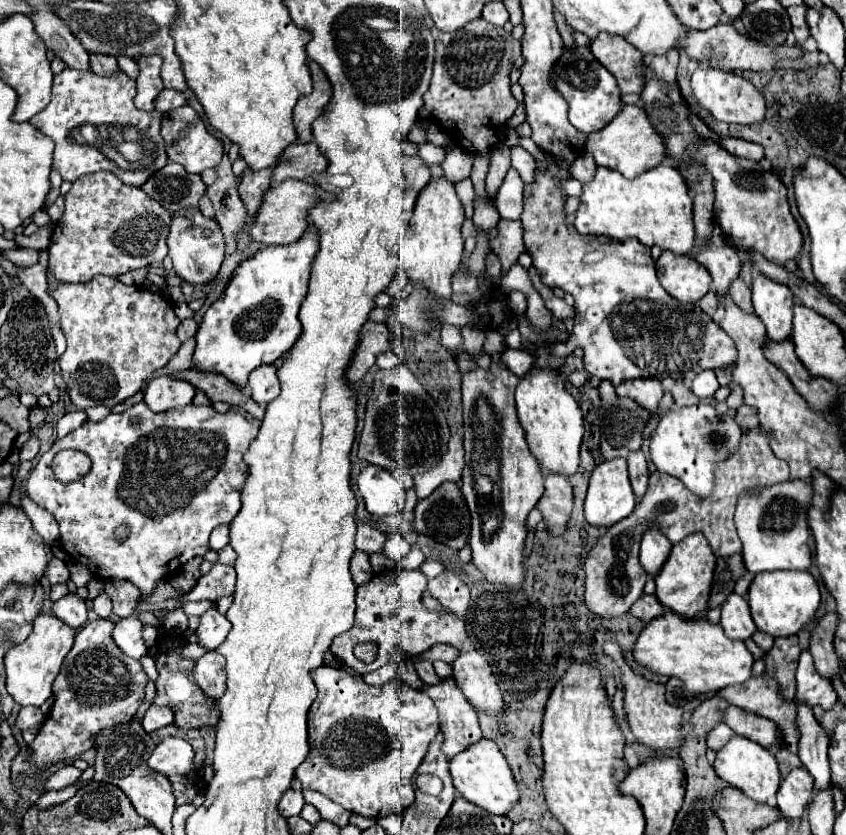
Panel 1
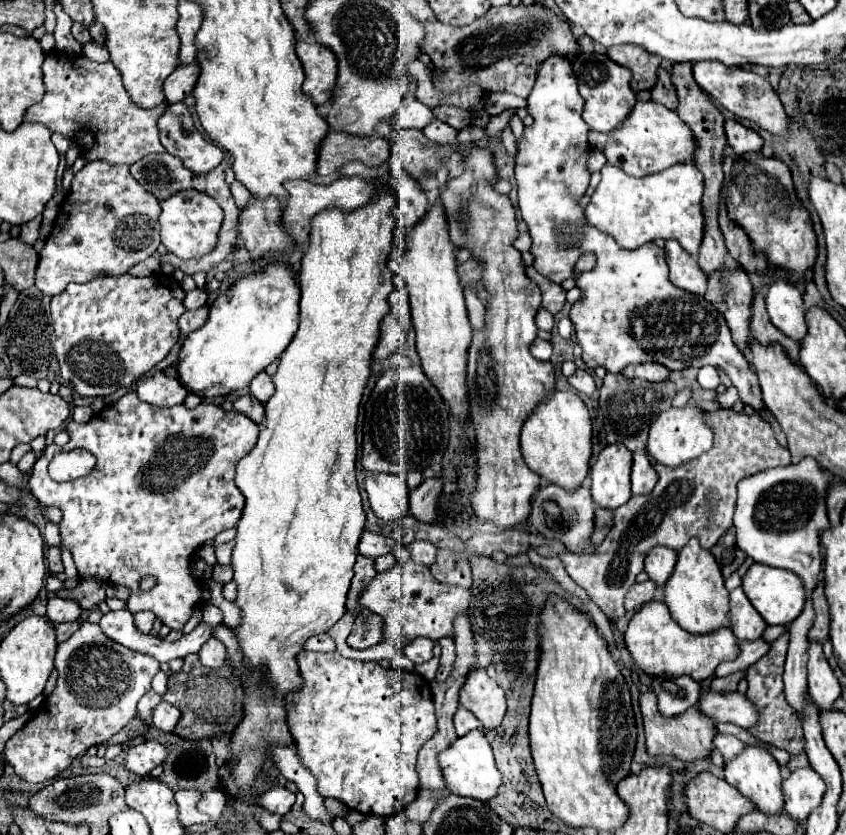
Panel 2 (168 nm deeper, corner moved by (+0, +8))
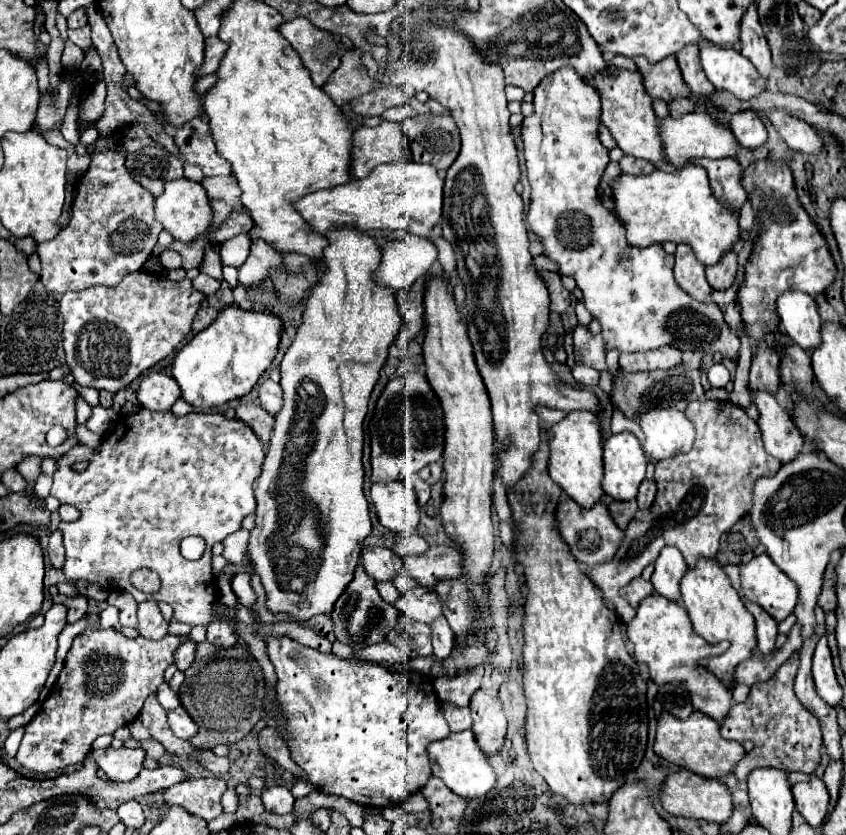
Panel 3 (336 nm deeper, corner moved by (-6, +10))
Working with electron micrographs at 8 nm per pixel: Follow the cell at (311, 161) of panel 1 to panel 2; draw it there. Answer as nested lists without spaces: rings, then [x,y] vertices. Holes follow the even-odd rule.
[[[330,130],[318,146],[316,174],[310,178],[318,184],[330,184],[338,178],[336,170],[344,162],[360,160],[368,166],[380,166],[390,158],[390,148],[384,138],[354,138]]]

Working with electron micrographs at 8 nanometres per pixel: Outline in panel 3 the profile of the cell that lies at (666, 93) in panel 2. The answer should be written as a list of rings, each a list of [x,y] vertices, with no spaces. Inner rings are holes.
[[[676,98],[676,100],[674,100],[674,102],[670,102],[668,106],[670,106],[670,114],[672,114],[674,118],[680,118],[680,116],[684,116],[684,114],[688,114],[688,112],[694,112],[694,110],[696,110],[694,102],[692,102],[692,100],[688,100],[688,98]]]

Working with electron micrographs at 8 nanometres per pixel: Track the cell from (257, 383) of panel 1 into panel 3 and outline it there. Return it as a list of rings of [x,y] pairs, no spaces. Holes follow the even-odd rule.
[[[270,378],[264,380],[264,384],[260,386],[260,406],[272,416],[276,416],[280,412],[280,408],[282,408],[282,388],[280,388],[280,384],[272,382]]]

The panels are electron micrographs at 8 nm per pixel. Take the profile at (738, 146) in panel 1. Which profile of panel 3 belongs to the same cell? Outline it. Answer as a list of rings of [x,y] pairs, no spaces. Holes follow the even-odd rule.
[[[742,110],[742,112],[734,114],[730,118],[730,128],[732,128],[738,144],[744,148],[762,146],[768,138],[766,126],[764,126],[760,114],[754,110]]]

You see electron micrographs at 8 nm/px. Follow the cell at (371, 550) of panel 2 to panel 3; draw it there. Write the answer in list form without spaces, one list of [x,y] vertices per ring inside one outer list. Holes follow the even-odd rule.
[[[370,548],[362,554],[362,566],[374,582],[384,582],[394,580],[402,568],[402,558],[394,556],[390,548]]]

